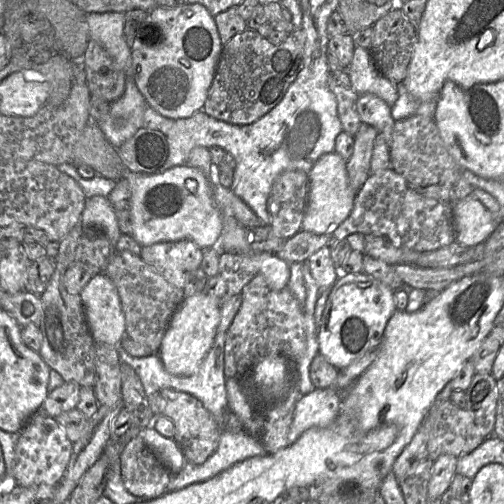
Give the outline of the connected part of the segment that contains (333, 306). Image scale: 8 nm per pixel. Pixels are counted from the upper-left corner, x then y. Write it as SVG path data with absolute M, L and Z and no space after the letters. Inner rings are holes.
M365 272L347 273L338 278L331 288L317 334L319 353L337 369L345 368L369 348L380 344L385 326L396 310L393 289Z

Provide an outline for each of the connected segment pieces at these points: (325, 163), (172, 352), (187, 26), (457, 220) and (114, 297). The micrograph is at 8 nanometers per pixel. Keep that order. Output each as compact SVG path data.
M335 151L320 156L308 173L308 177L308 203L302 221L302 230L315 234L323 234L336 228L348 216L353 208L357 190L354 190L349 184L346 161Z
M208 294L185 297L172 315L157 354L165 370L175 376L193 375L211 349L220 322L220 306Z
M185 3L175 8L154 7L130 48L130 76L148 106L172 119L202 111L223 48L214 16L205 6Z
M471 195L457 200L453 207L453 219L455 239L465 246L484 242L497 227L490 211Z
M99 273L90 279L79 296L95 344L118 346L124 336L125 315L113 282Z

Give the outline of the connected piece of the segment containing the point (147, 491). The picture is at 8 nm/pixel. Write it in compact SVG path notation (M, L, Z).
M140 436L127 439L119 457L122 481L130 494L155 499L166 493L173 473Z

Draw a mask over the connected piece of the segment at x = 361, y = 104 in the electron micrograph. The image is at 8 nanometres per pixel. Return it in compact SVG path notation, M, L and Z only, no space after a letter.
M360 94L356 101L356 110L361 122L375 127L390 146L395 124L391 107L377 95Z

